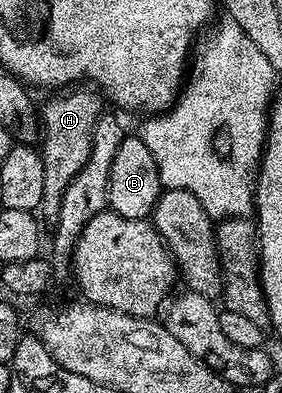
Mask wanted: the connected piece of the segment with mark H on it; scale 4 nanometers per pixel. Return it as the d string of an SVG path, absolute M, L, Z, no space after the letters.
M65 89L50 101L39 115L43 128L39 140L39 150L43 157L43 201L39 208L42 220L56 221L59 207L63 205L63 195L67 193L67 185L75 181L79 169L87 165L87 157L91 157L91 141L95 133L95 125L103 114L103 99L96 90L77 91L81 89Z

